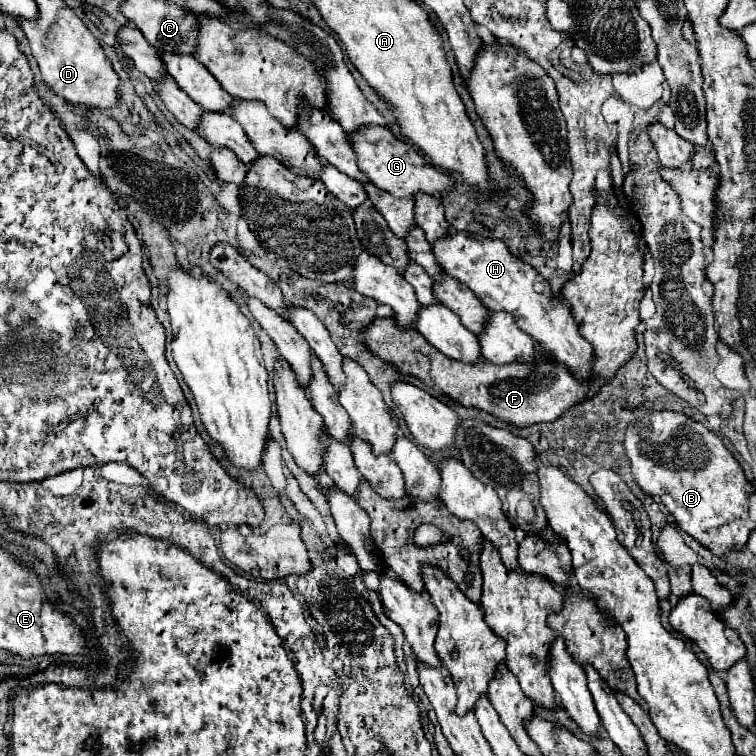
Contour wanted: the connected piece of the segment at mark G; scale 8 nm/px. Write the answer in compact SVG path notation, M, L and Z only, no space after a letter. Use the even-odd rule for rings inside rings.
M366 126L366 128L358 130L350 142L352 142L354 152L358 154L360 170L364 170L370 176L370 182L376 188L386 190L396 198L410 198L416 192L438 196L444 190L450 190L454 186L454 180L450 174L428 164L424 160L424 156L412 144L398 140L388 128Z

